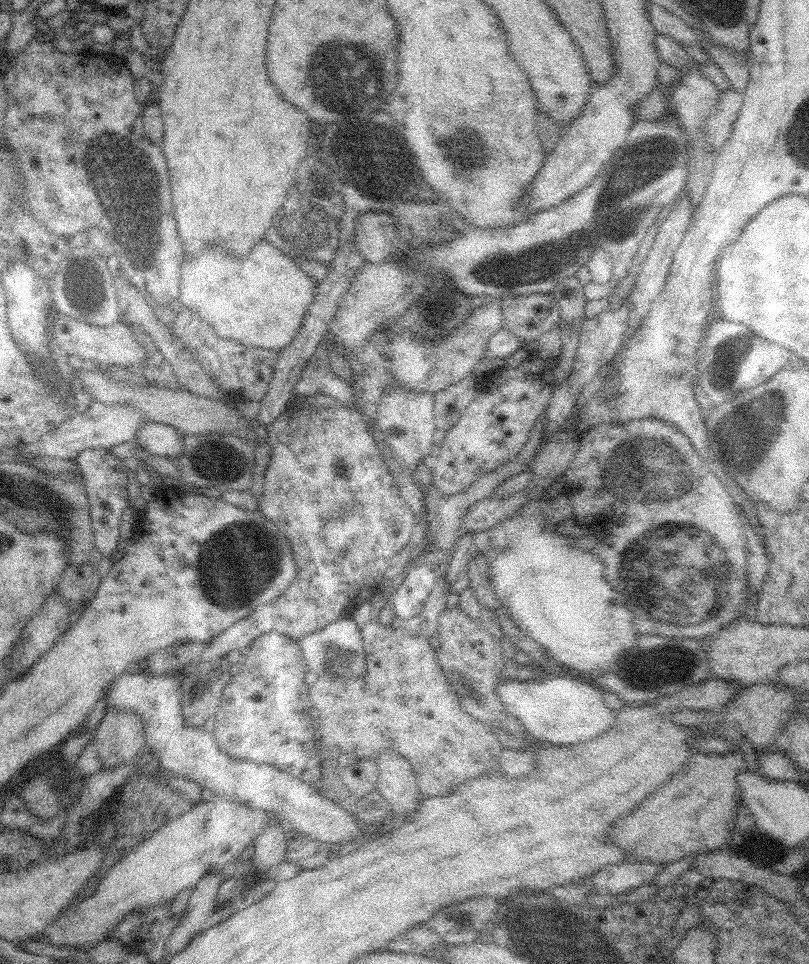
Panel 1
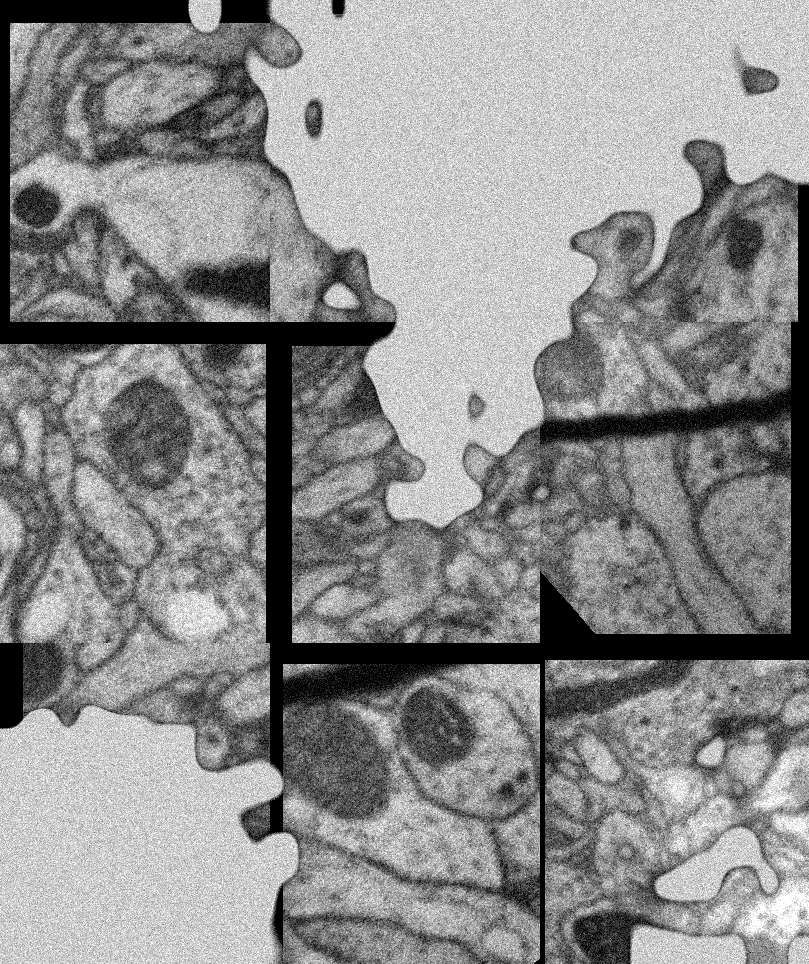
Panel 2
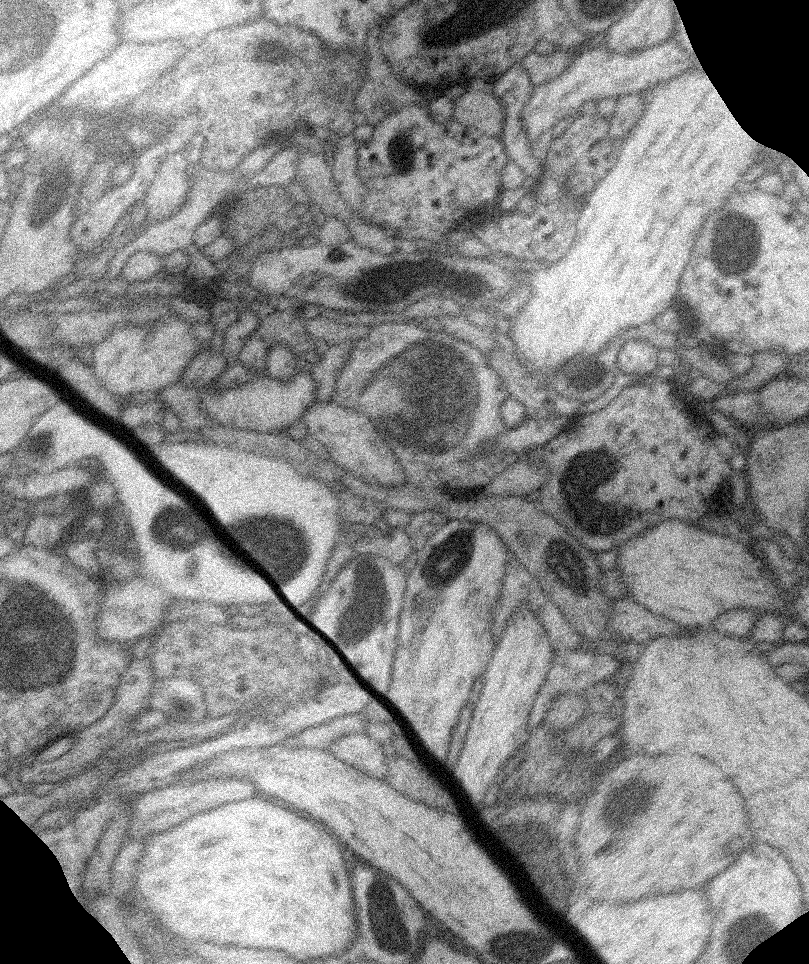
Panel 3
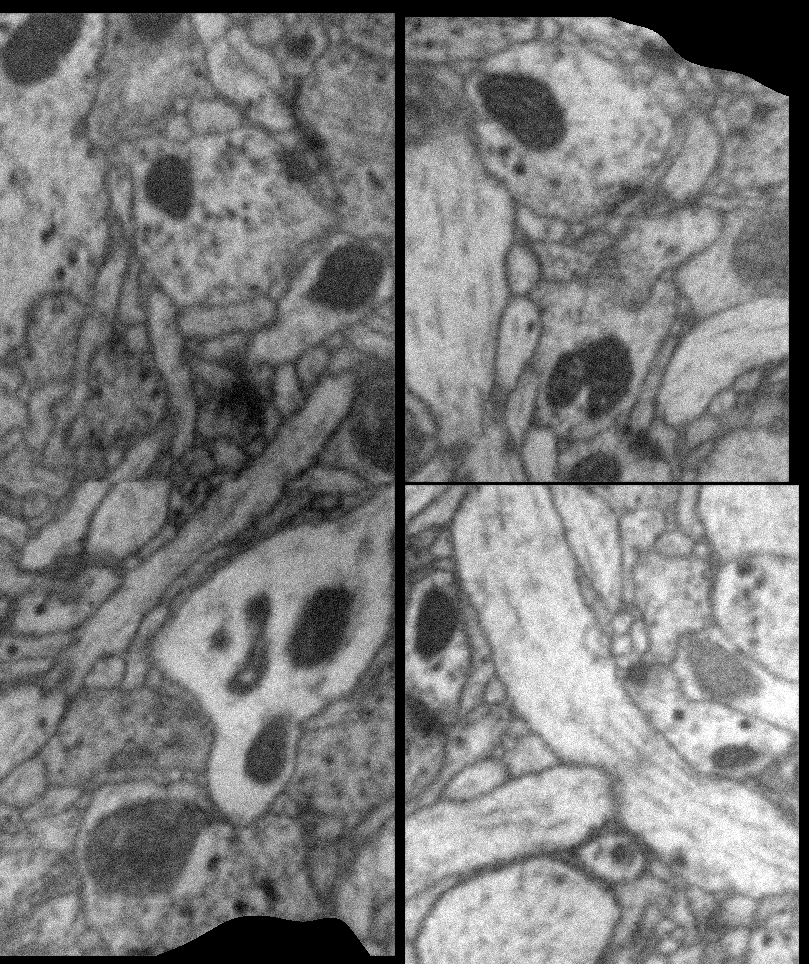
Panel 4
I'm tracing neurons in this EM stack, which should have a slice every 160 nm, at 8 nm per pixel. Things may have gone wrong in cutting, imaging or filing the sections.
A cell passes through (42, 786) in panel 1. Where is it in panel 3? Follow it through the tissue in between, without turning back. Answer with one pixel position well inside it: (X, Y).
(540, 70)

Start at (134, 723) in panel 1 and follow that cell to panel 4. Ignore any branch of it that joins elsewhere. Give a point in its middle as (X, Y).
(218, 115)

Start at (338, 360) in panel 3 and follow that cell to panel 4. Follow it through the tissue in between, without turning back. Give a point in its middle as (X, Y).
(289, 399)

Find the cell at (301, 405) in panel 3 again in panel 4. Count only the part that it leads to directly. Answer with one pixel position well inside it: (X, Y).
(254, 485)

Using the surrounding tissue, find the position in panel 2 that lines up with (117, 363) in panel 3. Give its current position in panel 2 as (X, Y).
(141, 81)

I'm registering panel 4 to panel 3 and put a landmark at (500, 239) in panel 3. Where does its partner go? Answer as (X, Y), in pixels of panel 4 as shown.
(330, 232)

